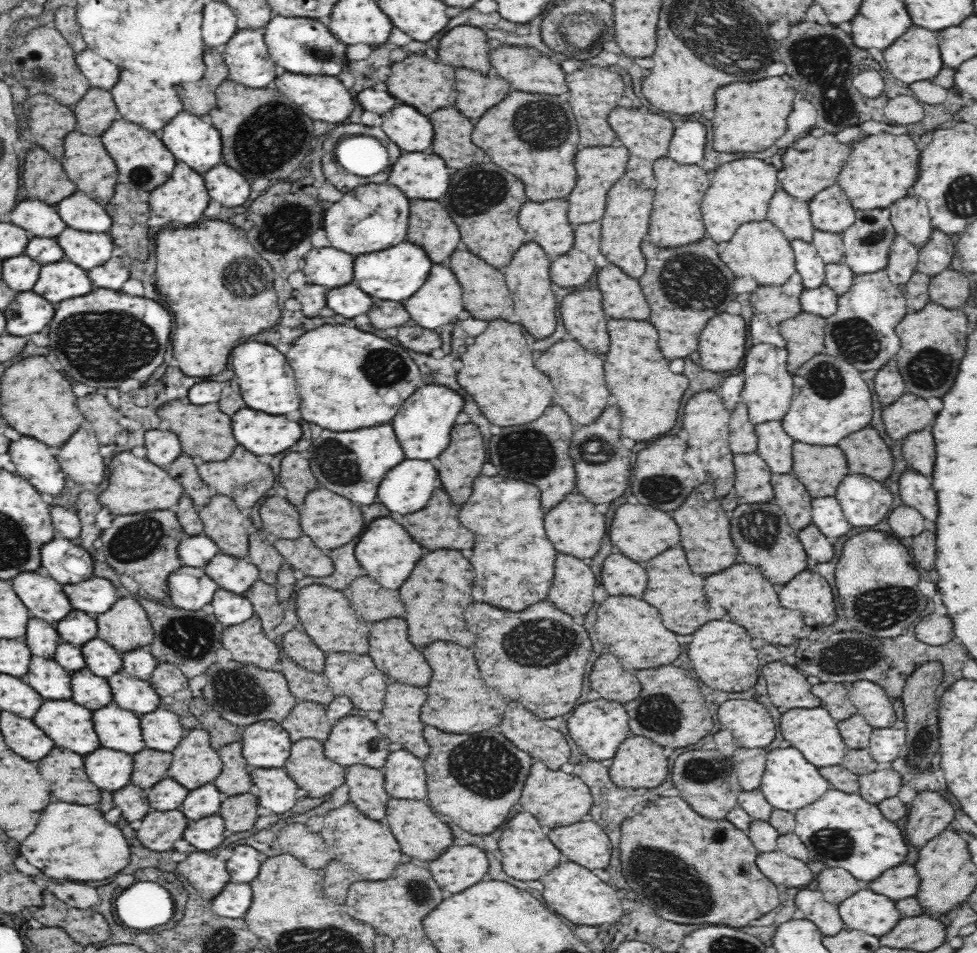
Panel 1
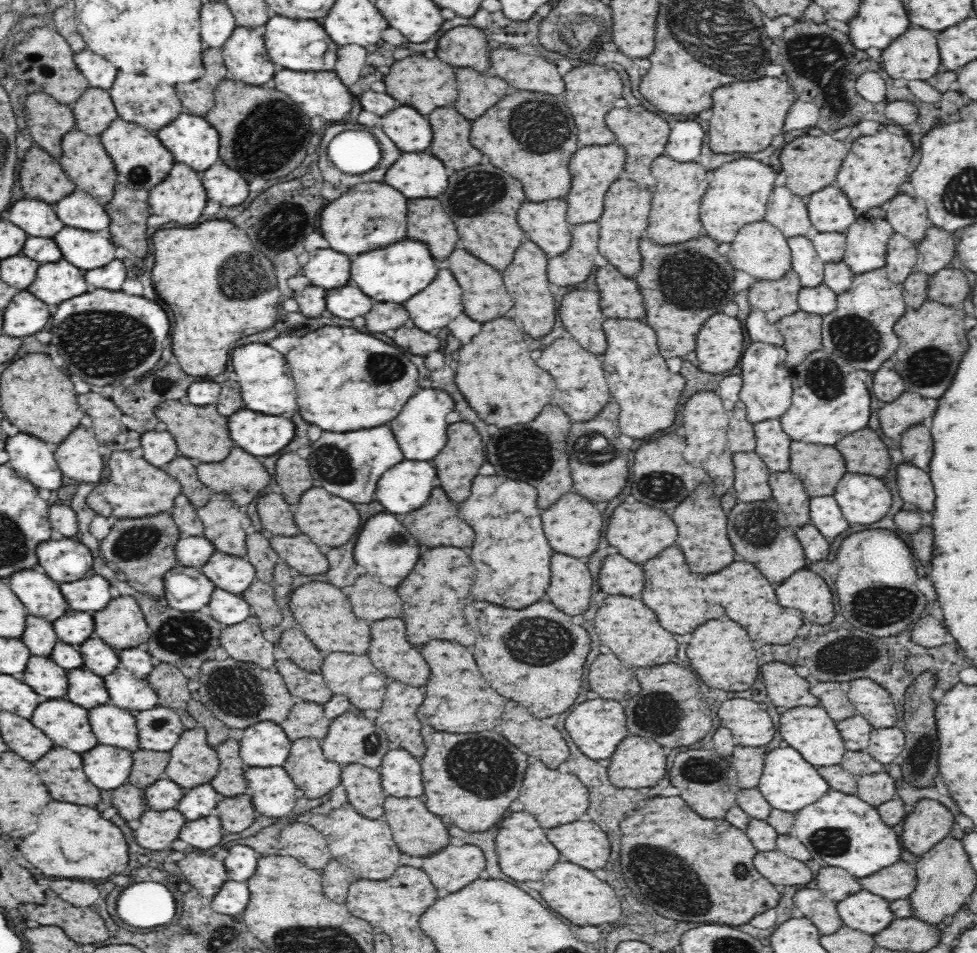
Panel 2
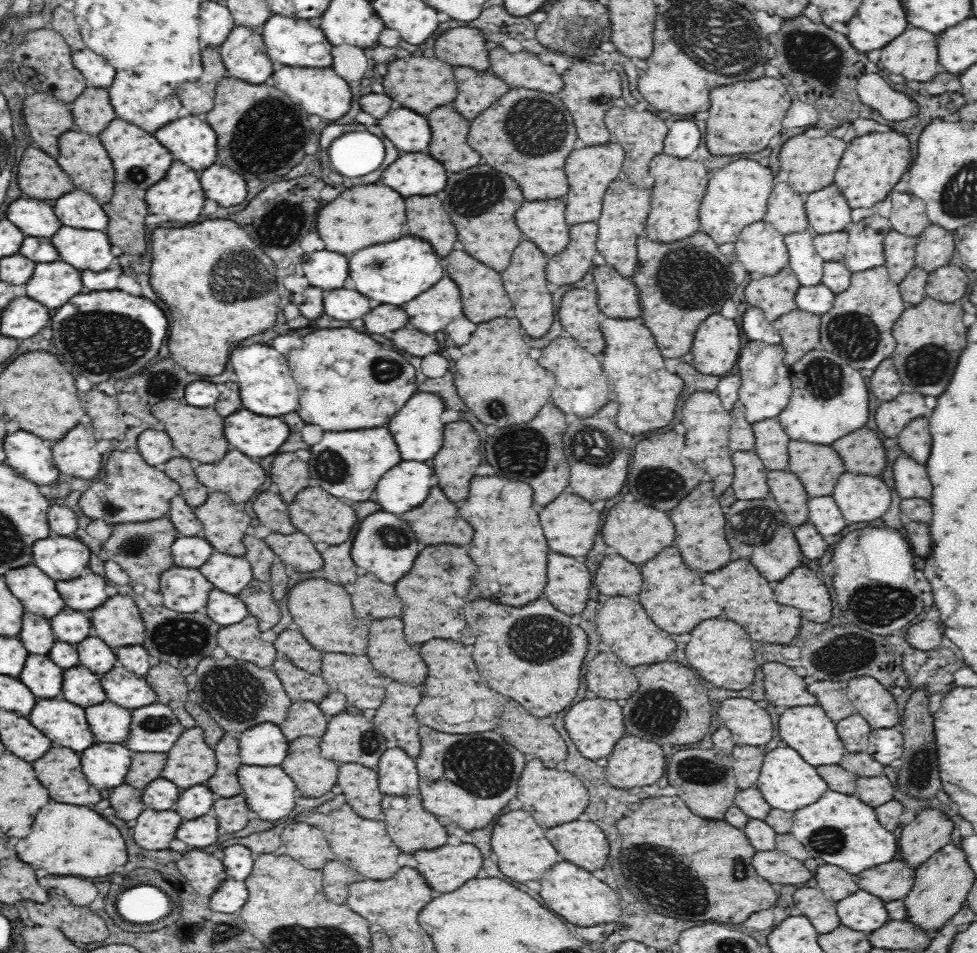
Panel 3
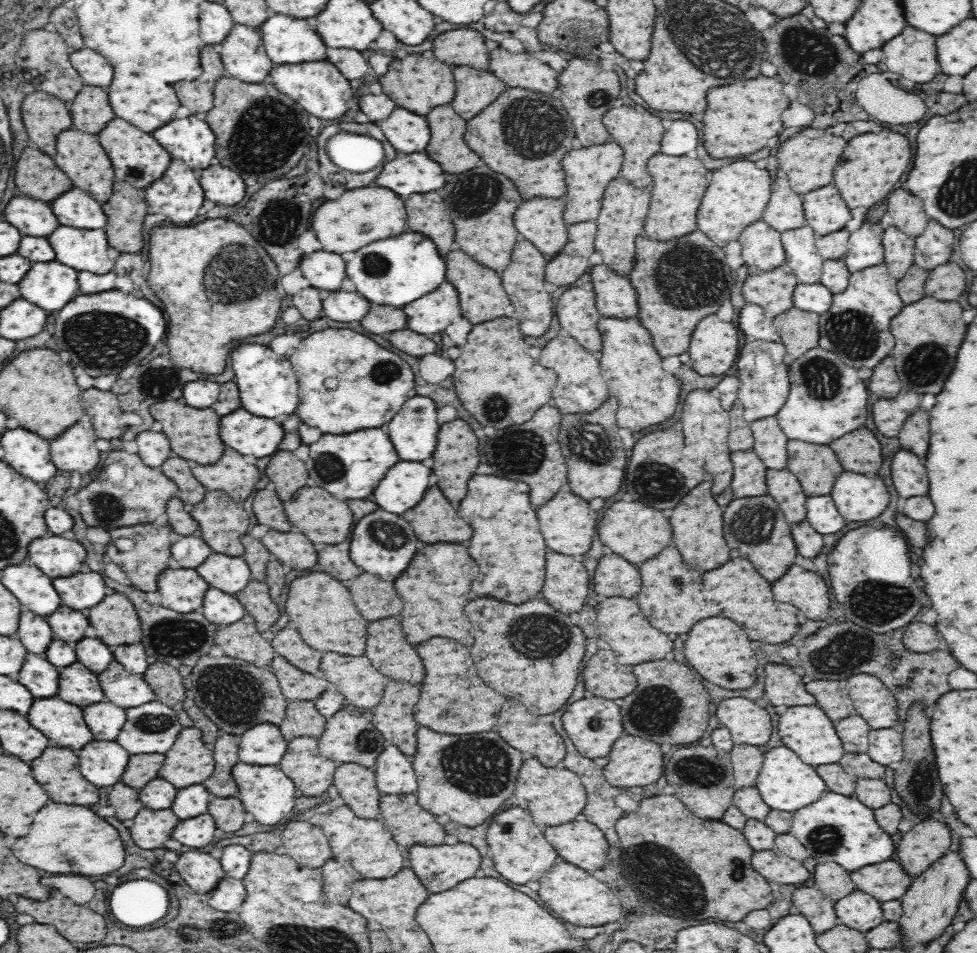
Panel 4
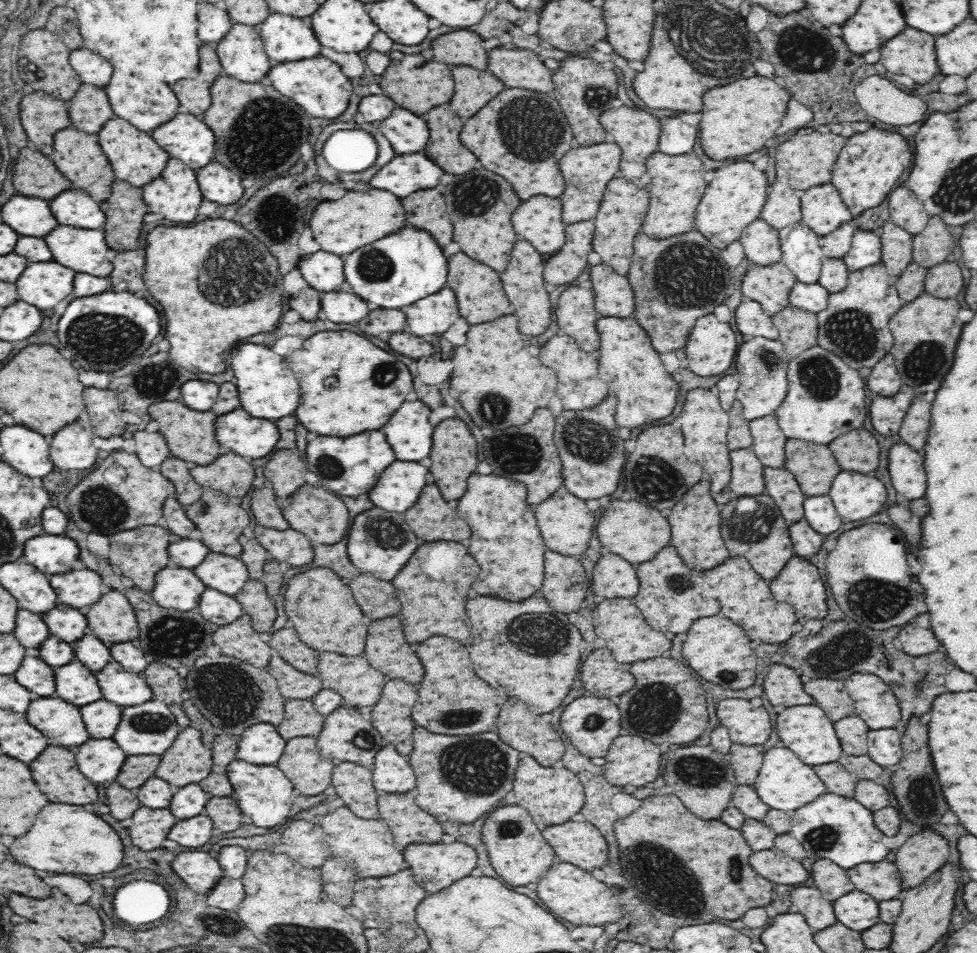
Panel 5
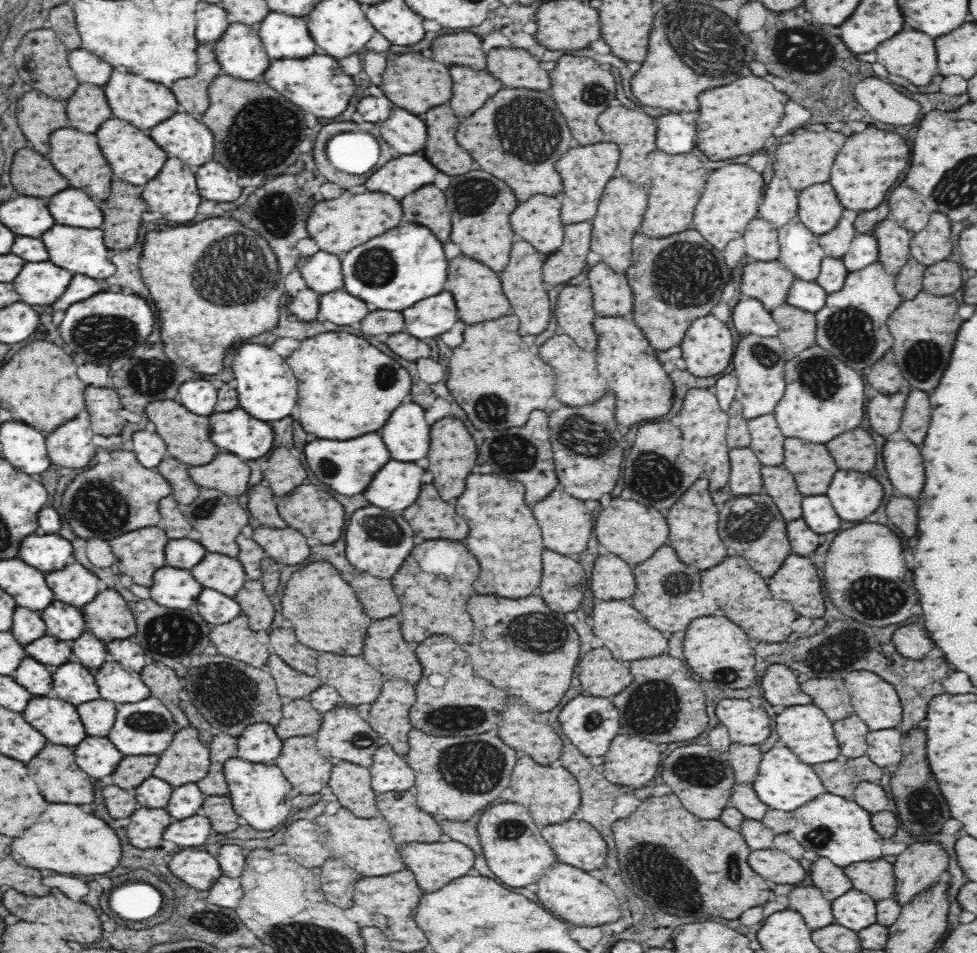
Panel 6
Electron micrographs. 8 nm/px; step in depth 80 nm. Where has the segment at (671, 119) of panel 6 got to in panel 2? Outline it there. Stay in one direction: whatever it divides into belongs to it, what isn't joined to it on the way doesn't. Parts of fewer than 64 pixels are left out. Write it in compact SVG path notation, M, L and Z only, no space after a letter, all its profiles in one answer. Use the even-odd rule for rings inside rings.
M688 120L688 122L674 122L671 126L668 142L664 154L668 154L678 162L692 162L700 156L700 146L704 140L704 130Z

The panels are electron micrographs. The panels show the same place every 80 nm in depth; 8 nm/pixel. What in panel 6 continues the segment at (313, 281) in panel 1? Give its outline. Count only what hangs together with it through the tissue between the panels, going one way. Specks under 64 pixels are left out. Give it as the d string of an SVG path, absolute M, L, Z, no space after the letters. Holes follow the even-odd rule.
M320 250L318 254L314 254L314 256L306 258L306 260L303 258L296 264L302 278L308 284L308 288L319 295L323 295L340 290L344 286L342 282L342 263L338 256L338 254Z

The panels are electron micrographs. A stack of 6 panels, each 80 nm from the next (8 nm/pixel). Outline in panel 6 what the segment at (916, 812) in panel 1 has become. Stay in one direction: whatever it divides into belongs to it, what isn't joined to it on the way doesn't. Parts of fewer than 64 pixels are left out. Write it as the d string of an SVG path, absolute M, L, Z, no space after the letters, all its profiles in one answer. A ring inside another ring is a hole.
M916 842L908 846L894 864L896 903L907 905L918 894L926 892L941 879L948 868L948 854L940 844Z

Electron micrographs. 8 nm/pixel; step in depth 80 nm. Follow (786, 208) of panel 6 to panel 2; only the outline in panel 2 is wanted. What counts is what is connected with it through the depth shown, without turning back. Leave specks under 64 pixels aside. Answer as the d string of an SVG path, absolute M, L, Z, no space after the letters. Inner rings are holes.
M786 186L774 188L767 204L765 219L772 223L788 239L805 236L810 230L807 204L800 196L794 196Z

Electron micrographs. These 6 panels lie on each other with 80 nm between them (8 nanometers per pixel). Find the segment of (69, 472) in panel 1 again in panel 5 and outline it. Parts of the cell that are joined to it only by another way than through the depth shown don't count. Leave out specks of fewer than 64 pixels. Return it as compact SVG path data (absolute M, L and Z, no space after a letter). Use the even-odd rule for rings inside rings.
M82 414L76 422L64 426L50 438L50 458L58 468L82 470L96 464L97 449L92 443L93 426L88 414Z

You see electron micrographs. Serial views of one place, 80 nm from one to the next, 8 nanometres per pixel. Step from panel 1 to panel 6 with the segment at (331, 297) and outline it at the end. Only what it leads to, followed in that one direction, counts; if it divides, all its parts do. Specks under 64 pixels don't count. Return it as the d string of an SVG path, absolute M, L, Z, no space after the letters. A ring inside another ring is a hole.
M338 290L338 292L334 291L321 296L319 311L324 316L322 320L330 320L338 326L350 326L360 322L368 314L366 304L350 296L346 290Z

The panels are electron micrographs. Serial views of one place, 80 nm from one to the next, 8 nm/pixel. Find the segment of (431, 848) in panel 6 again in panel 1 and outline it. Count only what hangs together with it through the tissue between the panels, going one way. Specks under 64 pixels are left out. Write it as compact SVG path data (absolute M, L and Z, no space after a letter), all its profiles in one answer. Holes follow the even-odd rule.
M450 846L426 866L440 888L456 894L474 886L488 872L488 860L476 846Z

